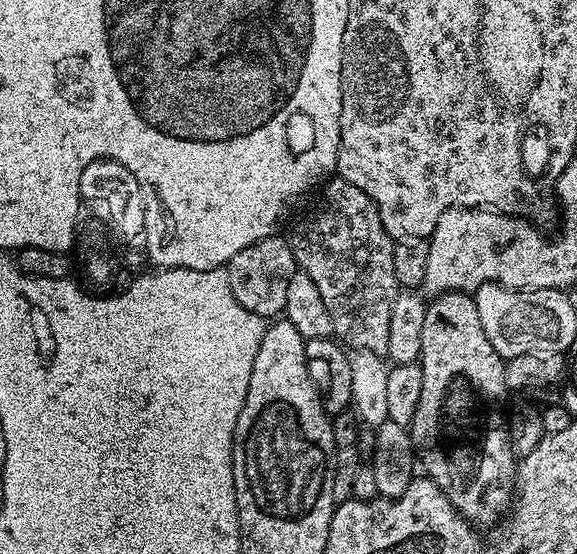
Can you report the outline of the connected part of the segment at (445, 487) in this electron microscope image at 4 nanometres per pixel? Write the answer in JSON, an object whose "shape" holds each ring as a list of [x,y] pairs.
{"shape":[[[442,292],[434,295],[428,301],[425,309],[425,317],[423,318],[423,346],[421,347],[421,355],[419,363],[423,370],[423,395],[419,398],[419,410],[415,410],[415,418],[411,425],[411,435],[413,437],[413,447],[419,453],[419,464],[425,467],[424,475],[428,479],[434,480],[439,486],[439,490],[443,490],[443,494],[447,494],[447,498],[455,506],[455,510],[464,516],[470,524],[474,526],[482,526],[481,524],[489,524],[493,526],[498,523],[508,513],[515,495],[515,481],[517,479],[518,461],[513,455],[513,447],[509,441],[509,430],[507,427],[507,412],[505,416],[505,396],[507,397],[507,389],[505,386],[505,360],[495,350],[495,346],[491,346],[491,342],[487,338],[487,334],[483,334],[483,326],[479,322],[479,310],[477,309],[477,301],[468,292]]]}

